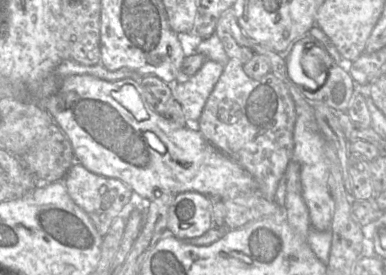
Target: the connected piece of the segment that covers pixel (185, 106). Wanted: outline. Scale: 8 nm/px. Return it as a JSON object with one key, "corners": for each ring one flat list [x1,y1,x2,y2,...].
{"corners":[[207,60,197,73,186,81,172,85,172,95,177,100,186,119,185,127,198,129,198,120,206,101,223,73,224,65]]}

